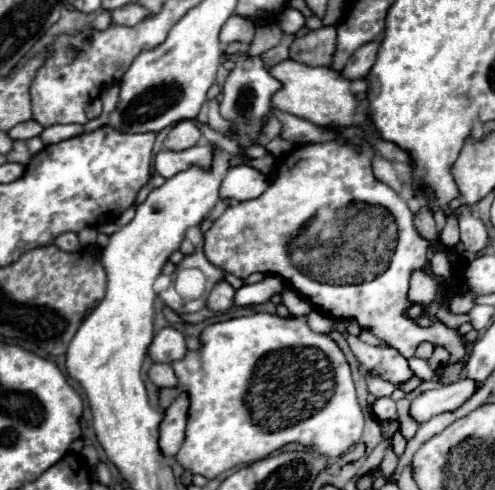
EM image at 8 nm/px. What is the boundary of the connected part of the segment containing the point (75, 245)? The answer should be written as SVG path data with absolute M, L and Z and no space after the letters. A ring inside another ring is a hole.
M65 232L65 234L59 234L55 238L55 244L65 250L65 252L75 252L75 250L81 250L81 244L79 244L79 238L75 232Z

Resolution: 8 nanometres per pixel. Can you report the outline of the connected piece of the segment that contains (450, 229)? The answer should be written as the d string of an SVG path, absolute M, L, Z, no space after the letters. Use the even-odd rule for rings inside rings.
M454 215L447 217L446 225L440 233L441 243L445 248L452 248L460 241L457 218Z

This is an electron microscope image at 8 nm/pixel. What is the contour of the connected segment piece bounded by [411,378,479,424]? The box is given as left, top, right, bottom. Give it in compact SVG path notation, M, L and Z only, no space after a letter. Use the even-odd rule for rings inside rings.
M461 378L453 384L447 386L437 386L433 390L421 392L413 402L411 402L411 416L417 422L427 422L429 418L441 414L441 412L451 412L463 406L475 392L479 384L471 378Z

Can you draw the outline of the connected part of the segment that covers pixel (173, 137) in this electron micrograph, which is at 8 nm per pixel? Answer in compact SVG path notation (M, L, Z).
M183 120L183 122L177 122L169 130L169 134L165 138L165 148L179 152L179 150L187 150L187 148L199 144L199 140L201 140L201 132L197 130L197 126L191 120Z

